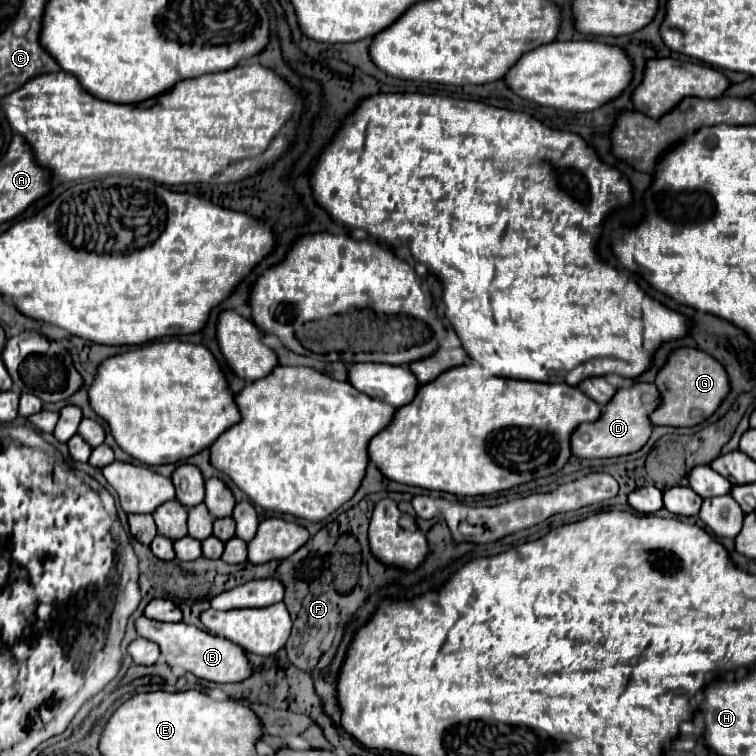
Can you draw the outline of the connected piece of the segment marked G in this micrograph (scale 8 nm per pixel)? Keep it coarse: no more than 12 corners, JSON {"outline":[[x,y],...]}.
{"outline":[[680,347],[656,373],[652,425],[708,419],[730,385],[708,353]]}

